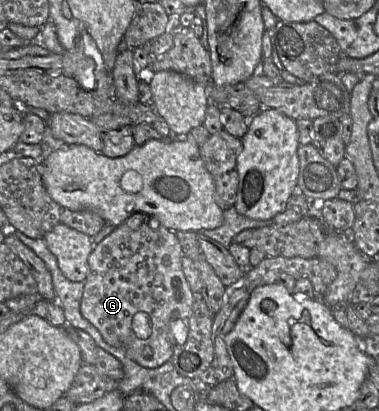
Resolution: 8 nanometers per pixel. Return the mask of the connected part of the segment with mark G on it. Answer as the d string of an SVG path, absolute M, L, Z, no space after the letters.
M142 212L133 214L122 225L116 227L110 235L105 237L96 247L94 247L89 256L89 270L84 282L80 312L86 320L97 328L108 344L119 349L128 358L145 368L157 368L164 363L171 361L175 347L179 344L183 344L187 339L189 319L192 314L195 295L191 291L182 269L182 258L184 256L182 246L176 233L162 226L156 217Z

